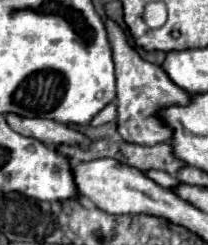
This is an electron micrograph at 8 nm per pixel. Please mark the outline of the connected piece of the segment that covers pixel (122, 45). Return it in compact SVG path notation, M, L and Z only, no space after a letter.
M107 21L105 27L109 33L111 47L113 47L113 61L115 61L115 75L117 75L117 99L119 99L117 125L119 125L121 137L127 143L137 143L137 145L157 145L157 143L171 141L173 129L163 121L159 111L173 107L173 105L189 105L191 103L189 93L177 87L161 67L143 61L139 53L127 45L123 31L113 21Z

